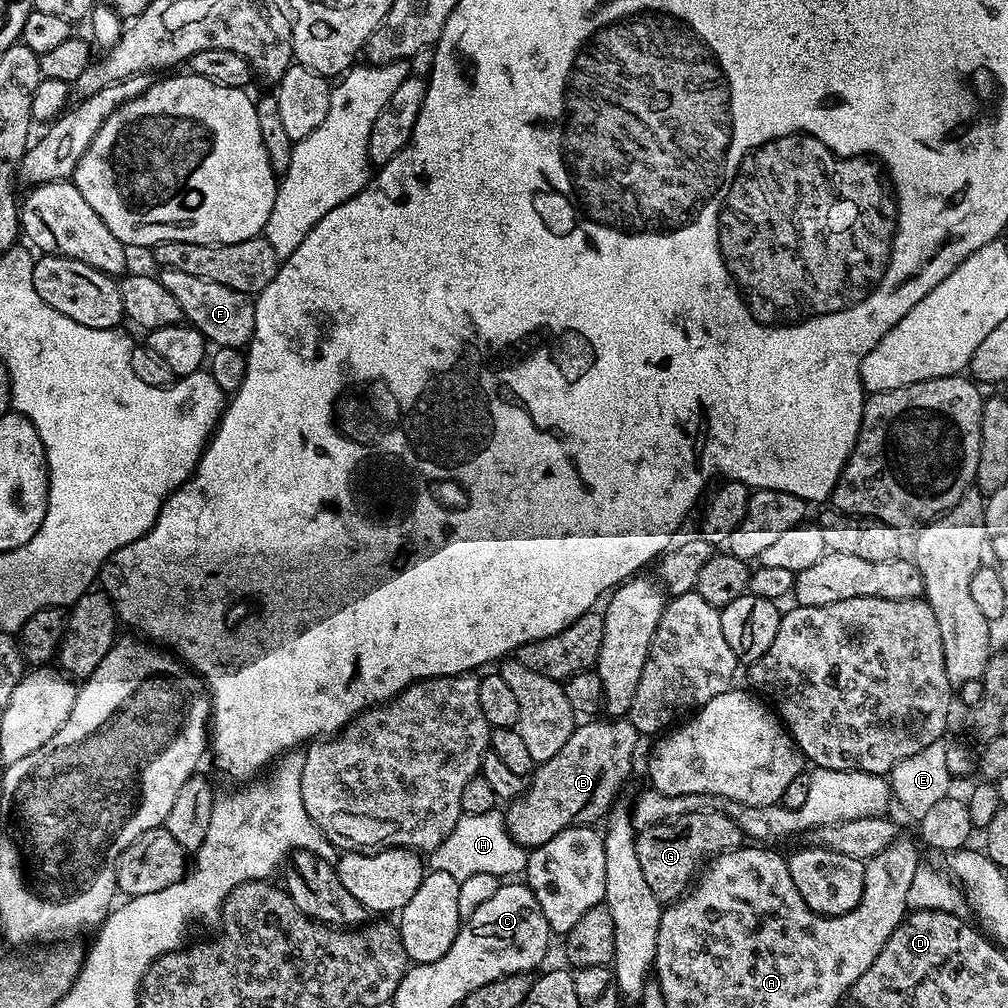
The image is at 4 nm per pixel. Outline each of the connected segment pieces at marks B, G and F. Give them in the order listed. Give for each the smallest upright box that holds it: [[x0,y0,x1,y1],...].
[[505,718,642,850],[636,811,742,902],[158,268,256,348]]

